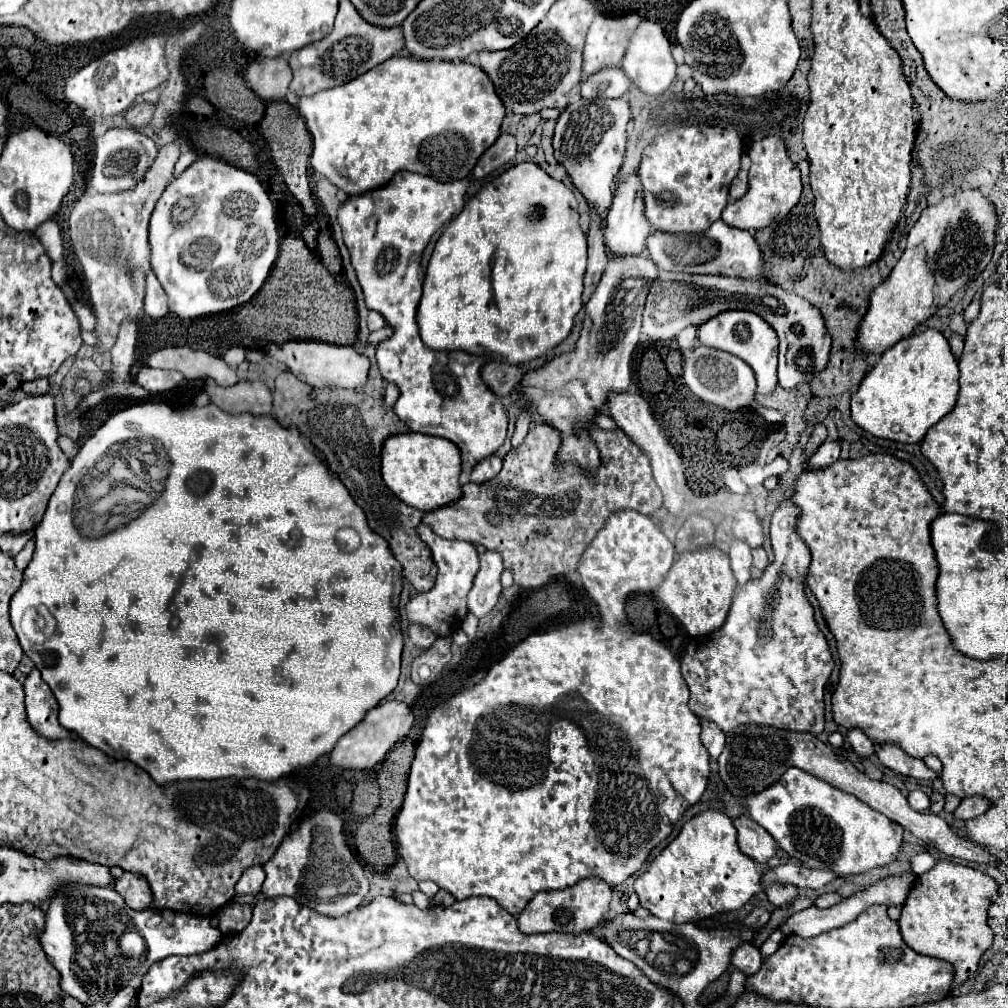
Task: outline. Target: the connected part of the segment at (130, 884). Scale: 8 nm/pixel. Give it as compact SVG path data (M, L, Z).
M125 873L123 877L117 879L115 891L125 899L125 903L127 903L131 909L139 909L139 911L151 909L153 893L151 893L149 885L145 883L145 879L141 879L139 875Z

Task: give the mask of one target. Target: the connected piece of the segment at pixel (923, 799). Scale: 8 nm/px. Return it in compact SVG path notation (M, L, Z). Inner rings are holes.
M911 791L907 799L909 799L909 805L911 805L913 809L917 809L917 811L927 811L929 805L931 805L927 793L923 793L923 791Z

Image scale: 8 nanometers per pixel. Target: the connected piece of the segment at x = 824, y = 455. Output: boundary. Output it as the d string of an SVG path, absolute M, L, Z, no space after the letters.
M825 441L817 453L813 455L815 461L825 461L825 467L829 467L831 463L835 463L839 459L841 453L841 441Z

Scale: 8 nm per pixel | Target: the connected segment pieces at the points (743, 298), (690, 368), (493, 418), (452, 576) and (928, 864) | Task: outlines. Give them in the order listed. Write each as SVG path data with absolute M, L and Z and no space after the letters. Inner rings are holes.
M691 275L691 279L673 279L673 283L671 279L657 279L647 295L641 335L645 339L669 341L675 339L685 327L699 327L721 311L729 309L747 309L751 313L757 313L779 333L779 385L783 389L793 389L801 383L809 383L827 367L831 337L821 311L817 311L817 307L813 307L803 297L757 279L721 275ZM669 305L681 305L681 313L665 311Z
M697 347L683 361L683 379L689 385L690 391L693 391L697 399L701 399L703 403L713 404L729 411L750 407L753 403L753 395L755 395L753 369L731 353L725 353L713 347Z
M397 171L387 185L349 197L337 215L367 307L379 311L395 329L393 337L377 347L381 375L399 389L393 411L411 431L453 441L461 449L463 473L471 473L479 461L497 453L507 435L507 415L499 397L481 381L479 371L487 357L427 349L417 325L417 305L423 285L419 267L423 249L435 231L465 207L469 185L469 179L439 183L419 173Z
M423 523L417 527L417 535L429 547L433 561L439 569L439 573L437 573L439 577L435 579L435 585L429 591L417 593L415 597L409 599L409 603L405 605L407 621L429 627L437 637L449 637L449 635L453 635L455 629L459 629L461 621L467 615L467 593L471 591L473 579L479 571L479 551L473 543L437 539L437 535L433 531L427 531L427 527L423 527Z
M921 853L921 855L915 855L915 857L911 859L911 869L913 869L917 875L921 875L921 873L933 869L935 863L937 863L937 859L935 859L931 853Z

